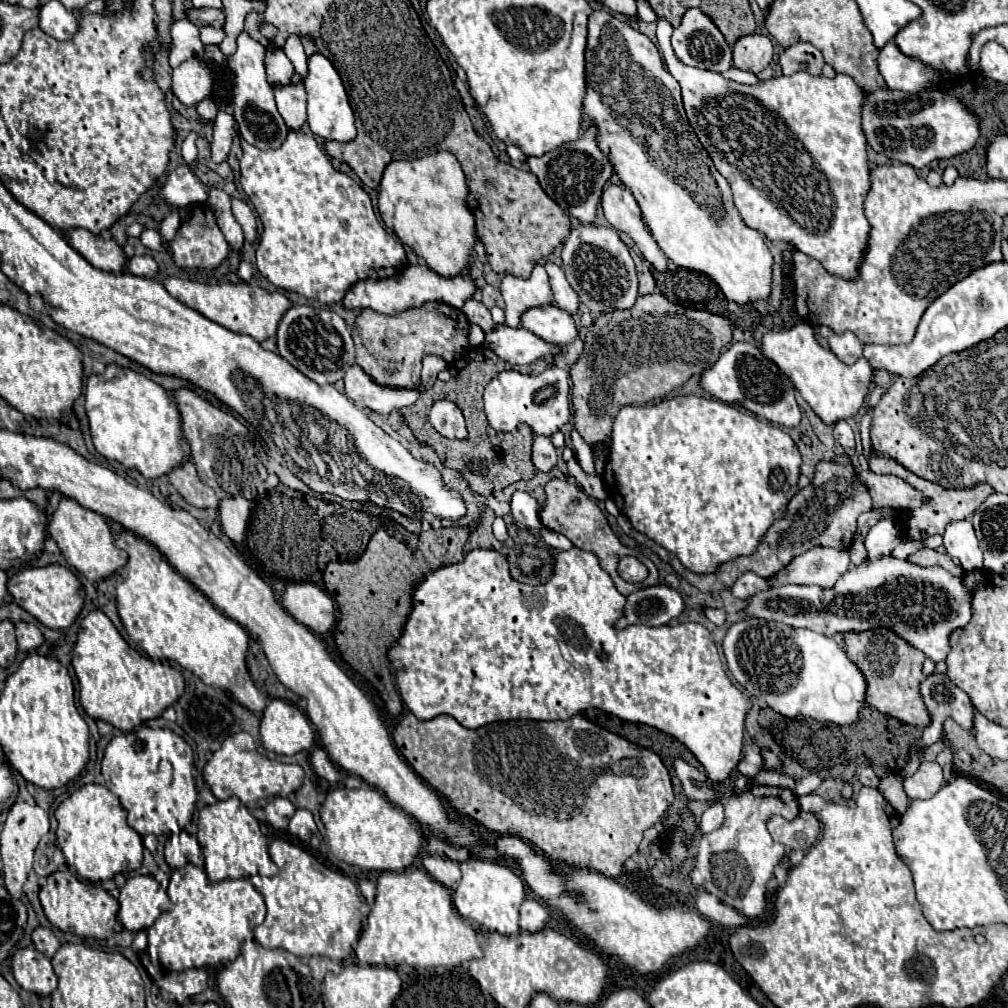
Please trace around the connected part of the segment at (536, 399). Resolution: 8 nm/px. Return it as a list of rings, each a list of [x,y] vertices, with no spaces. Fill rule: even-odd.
[[[551,366],[537,376],[525,376],[516,371],[497,374],[485,388],[485,414],[491,428],[501,432],[511,432],[517,428],[519,422],[525,422],[535,434],[555,434],[559,428],[563,428],[563,424],[569,422],[571,416],[567,372],[557,366]]]

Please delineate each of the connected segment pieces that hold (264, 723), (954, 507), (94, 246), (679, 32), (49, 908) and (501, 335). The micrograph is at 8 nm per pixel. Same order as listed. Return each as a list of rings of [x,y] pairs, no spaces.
[[[273,698],[261,718],[261,742],[275,754],[297,754],[313,746],[315,734],[309,718],[281,698]]]
[[[871,450],[871,456],[869,456],[869,468],[877,474],[895,474],[899,478],[903,478],[907,484],[911,484],[915,490],[919,490],[923,494],[923,504],[917,506],[917,508],[907,508],[907,510],[901,510],[899,512],[899,518],[897,518],[897,526],[899,530],[903,532],[905,530],[905,538],[907,540],[917,540],[917,542],[923,542],[927,540],[927,536],[931,534],[943,534],[945,530],[945,524],[949,524],[949,520],[959,520],[959,518],[971,518],[973,512],[981,506],[981,502],[993,492],[993,486],[989,482],[977,482],[975,486],[971,488],[961,488],[961,490],[951,490],[951,488],[943,488],[935,482],[929,482],[925,478],[919,478],[917,474],[909,472],[905,466],[901,466],[897,460],[893,458],[881,458],[875,450]]]
[[[73,228],[69,230],[69,244],[73,244],[73,248],[77,248],[77,252],[99,270],[121,274],[127,268],[129,258],[113,238],[95,236],[85,228]]]
[[[693,6],[687,8],[687,12],[683,14],[681,24],[673,30],[671,36],[671,44],[673,50],[677,54],[677,58],[687,64],[687,66],[695,66],[695,68],[705,68],[705,70],[713,70],[713,72],[723,72],[729,70],[733,66],[733,50],[727,44],[725,36],[721,34],[721,30],[717,28],[717,24],[713,22],[711,16],[707,16],[701,8]]]
[[[69,870],[53,872],[51,876],[47,876],[47,880],[39,892],[39,900],[45,910],[47,920],[63,932],[73,932],[77,936],[95,938],[95,940],[105,940],[105,938],[113,936],[119,902],[107,890],[103,890],[99,884],[81,882]]]
[[[505,324],[485,332],[485,346],[509,364],[531,364],[537,358],[551,358],[561,352],[561,348],[547,344],[533,332],[521,326],[511,328]]]

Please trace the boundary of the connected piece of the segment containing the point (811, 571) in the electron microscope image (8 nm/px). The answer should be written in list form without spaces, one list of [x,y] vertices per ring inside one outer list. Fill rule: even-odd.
[[[817,546],[795,556],[781,572],[769,578],[769,586],[781,584],[815,584],[819,588],[833,588],[835,582],[849,570],[847,550]]]

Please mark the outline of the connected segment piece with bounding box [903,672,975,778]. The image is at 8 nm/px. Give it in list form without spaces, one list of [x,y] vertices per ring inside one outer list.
[[[935,672],[935,674],[931,674],[931,676],[927,676],[927,678],[921,682],[919,692],[921,692],[921,698],[923,698],[923,702],[925,702],[925,706],[927,706],[927,712],[929,712],[929,716],[931,716],[931,722],[925,726],[921,740],[915,742],[915,746],[913,746],[913,750],[911,750],[911,756],[913,756],[913,758],[911,758],[911,762],[903,768],[903,778],[911,776],[911,774],[917,770],[917,766],[919,766],[919,762],[921,762],[919,750],[931,746],[933,742],[937,742],[937,740],[941,738],[943,722],[945,722],[949,716],[951,716],[955,722],[959,722],[959,726],[963,726],[963,728],[967,728],[967,730],[973,728],[973,714],[975,714],[975,712],[971,710],[971,700],[969,700],[969,696],[967,696],[961,688],[957,688],[957,686],[949,680],[947,674]]]

